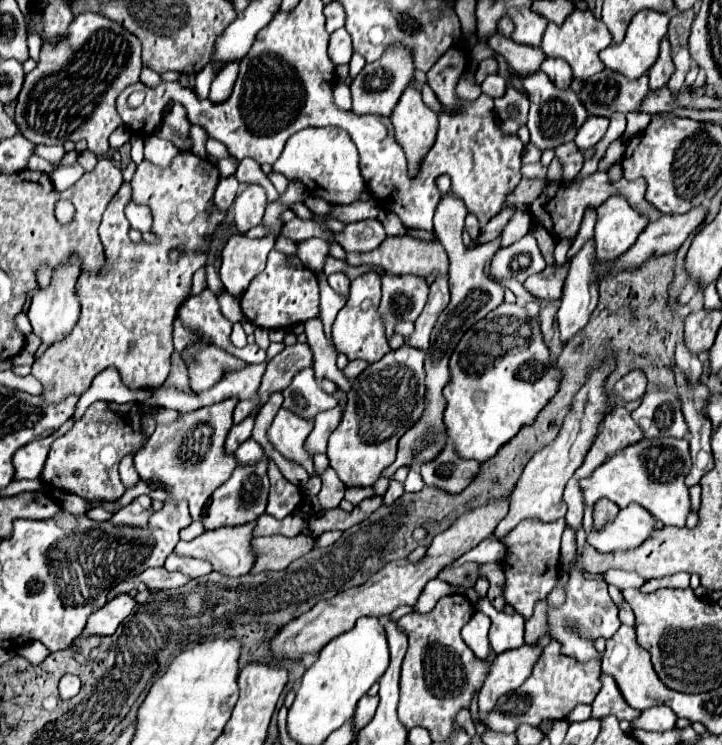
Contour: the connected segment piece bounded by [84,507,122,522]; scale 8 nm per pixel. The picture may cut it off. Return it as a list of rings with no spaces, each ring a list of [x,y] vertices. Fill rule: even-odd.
[[[95,507],[87,511],[84,516],[87,516],[87,518],[91,518],[92,520],[95,521],[103,522],[110,519],[112,515],[114,515],[121,508],[122,507],[118,507],[113,511],[107,511],[102,507]]]

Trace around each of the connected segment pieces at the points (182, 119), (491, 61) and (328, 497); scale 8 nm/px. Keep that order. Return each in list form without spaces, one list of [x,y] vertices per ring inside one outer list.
[[[174,103],[169,112],[163,118],[165,124],[169,124],[181,138],[187,138],[190,130],[190,123],[187,119],[186,109],[179,103]]]
[[[487,58],[479,64],[477,72],[475,72],[475,84],[481,84],[485,80],[485,76],[489,74],[495,74],[497,72],[497,60],[495,58]]]
[[[332,468],[326,469],[321,475],[322,488],[319,492],[319,502],[323,508],[335,508],[343,500],[345,494],[345,484],[337,478],[336,472]]]

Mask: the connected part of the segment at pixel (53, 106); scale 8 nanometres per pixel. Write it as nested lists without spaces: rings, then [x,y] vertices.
[[[79,14],[71,22],[67,38],[57,46],[41,48],[39,66],[27,74],[17,98],[15,122],[33,144],[87,140],[89,150],[103,156],[109,150],[109,134],[123,124],[115,100],[127,86],[139,82],[139,72],[141,42],[133,34],[99,14]]]

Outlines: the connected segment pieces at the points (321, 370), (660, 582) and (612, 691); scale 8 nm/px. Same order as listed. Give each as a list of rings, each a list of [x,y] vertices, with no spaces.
[[[309,320],[305,322],[305,334],[307,334],[307,346],[311,348],[313,352],[313,372],[315,372],[315,378],[321,380],[321,378],[327,378],[331,382],[335,382],[341,390],[347,393],[351,384],[341,370],[337,370],[335,366],[335,350],[331,348],[329,340],[325,338],[325,332],[323,332],[323,324],[321,320]]]
[[[679,572],[679,574],[671,574],[663,578],[653,578],[647,584],[643,584],[641,592],[655,592],[659,588],[689,588],[689,574]]]
[[[607,674],[601,676],[601,682],[603,682],[603,688],[601,692],[597,694],[595,702],[591,704],[593,706],[593,712],[591,712],[591,718],[601,718],[601,716],[617,716],[617,720],[633,720],[637,718],[641,711],[633,710],[629,704],[625,704],[625,700],[621,698],[621,692],[615,684],[615,680]]]

